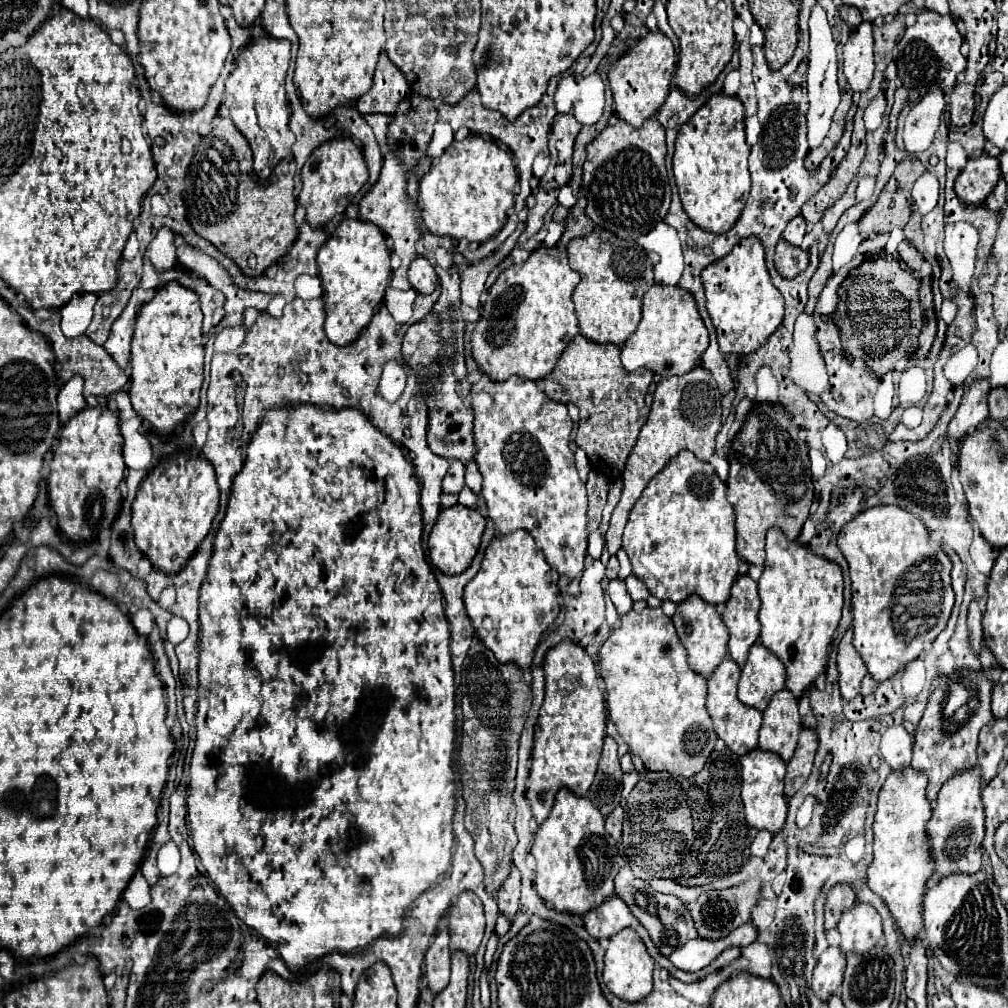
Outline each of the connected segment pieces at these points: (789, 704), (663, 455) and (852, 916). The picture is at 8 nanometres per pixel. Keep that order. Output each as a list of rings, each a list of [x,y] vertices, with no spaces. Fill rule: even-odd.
[[[783,689],[773,695],[763,713],[759,747],[777,753],[781,755],[781,759],[789,761],[797,747],[801,729],[803,725],[801,725],[801,715],[797,711],[797,697],[791,695],[789,689]]]
[[[695,365],[681,377],[667,377],[657,383],[653,393],[653,405],[649,417],[637,437],[635,447],[627,457],[623,479],[623,495],[611,515],[611,527],[607,531],[607,547],[609,553],[615,555],[621,547],[623,527],[627,523],[629,511],[647,487],[647,483],[681,451],[689,449],[695,453],[697,459],[709,461],[711,453],[715,451],[715,435],[721,427],[721,391],[711,377],[711,373],[703,365]]]
[[[857,903],[847,913],[843,913],[837,929],[841,933],[839,949],[843,953],[855,951],[863,955],[869,949],[877,947],[883,939],[881,917],[875,911],[875,907],[865,903]]]

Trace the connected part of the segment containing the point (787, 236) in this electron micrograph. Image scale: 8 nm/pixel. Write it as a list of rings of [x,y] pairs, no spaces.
[[[797,215],[795,219],[789,221],[789,225],[785,227],[785,231],[783,231],[781,237],[785,241],[789,241],[791,245],[801,245],[803,235],[805,235],[805,219],[801,215]]]

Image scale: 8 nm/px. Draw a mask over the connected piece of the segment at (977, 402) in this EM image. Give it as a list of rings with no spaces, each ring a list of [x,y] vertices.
[[[975,381],[963,395],[963,401],[947,427],[947,439],[961,443],[965,435],[979,429],[979,425],[987,419],[987,395],[991,387],[989,381]]]

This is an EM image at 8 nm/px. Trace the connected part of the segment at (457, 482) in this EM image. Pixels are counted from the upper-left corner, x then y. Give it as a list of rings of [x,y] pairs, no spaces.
[[[451,461],[451,467],[449,467],[449,471],[447,471],[445,479],[443,479],[443,491],[457,495],[465,485],[463,477],[465,477],[463,463],[461,461]]]

